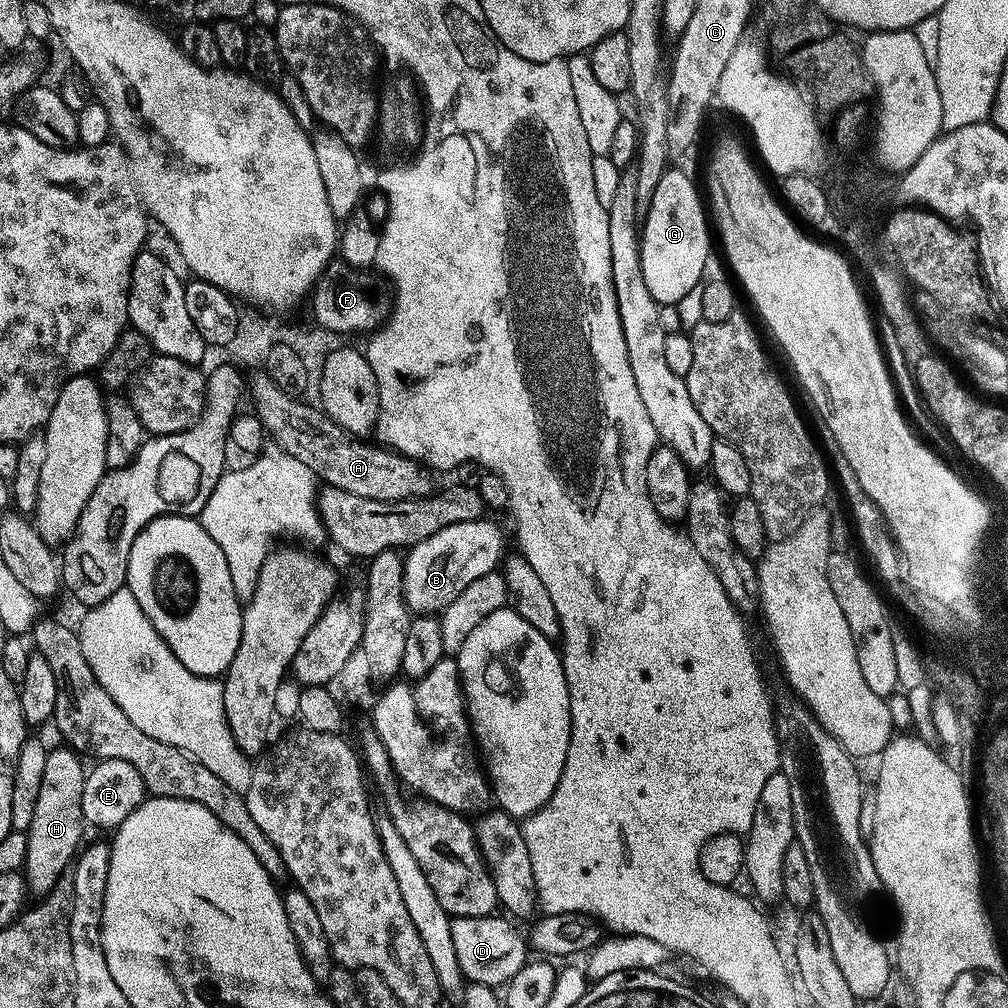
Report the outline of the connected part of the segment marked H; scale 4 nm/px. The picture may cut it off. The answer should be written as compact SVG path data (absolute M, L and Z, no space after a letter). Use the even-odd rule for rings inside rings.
M60 746L49 751L46 778L42 778L42 794L38 794L38 810L34 810L34 822L27 833L26 879L28 891L33 897L43 898L52 893L60 877L73 867L85 843L86 821L82 810L84 777L81 757L71 747Z

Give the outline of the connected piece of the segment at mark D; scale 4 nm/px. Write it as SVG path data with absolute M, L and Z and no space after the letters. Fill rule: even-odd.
M500 914L494 916L483 916L482 918L462 918L461 916L457 916L453 919L452 938L454 940L454 951L458 958L458 966L462 970L465 981L467 981L468 984L481 984L487 988L495 988L497 990L503 989L517 974L519 974L519 972L522 971L523 968L526 967L528 963L530 963L530 944L526 939L525 933L523 936L523 934L515 928L517 925L513 923L511 919L505 918L506 920L503 920L502 916L503 915Z

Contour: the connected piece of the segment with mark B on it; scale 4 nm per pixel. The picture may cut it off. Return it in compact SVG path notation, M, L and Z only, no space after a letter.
M490 520L449 526L410 549L404 561L404 601L408 603L409 612L417 617L443 613L470 582L478 582L478 578L486 578L486 574L497 571L506 556L504 532Z

